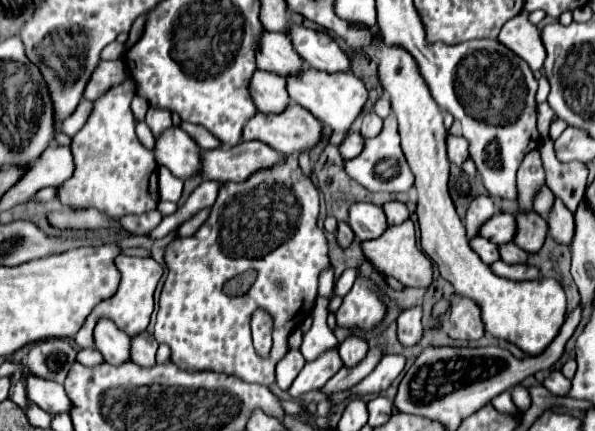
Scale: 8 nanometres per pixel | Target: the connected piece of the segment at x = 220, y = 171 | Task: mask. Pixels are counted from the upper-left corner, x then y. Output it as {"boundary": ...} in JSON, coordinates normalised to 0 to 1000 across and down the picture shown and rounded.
{"boundary":[[[408,327],[395,341],[368,341],[345,350],[345,415],[368,425],[412,420],[439,392],[455,392],[476,374],[462,346],[439,327]]]}

